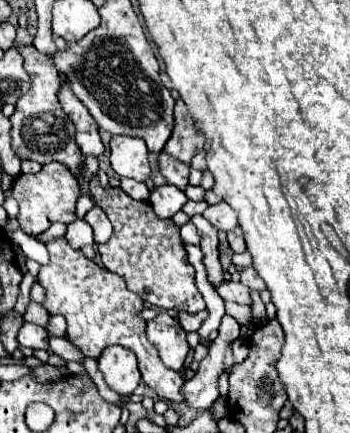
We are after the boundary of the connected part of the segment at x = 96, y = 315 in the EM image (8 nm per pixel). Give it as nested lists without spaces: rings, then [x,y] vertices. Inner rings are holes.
[[[57,238],[53,242],[47,242],[47,250],[51,254],[49,266],[43,266],[39,270],[37,282],[45,288],[47,298],[43,302],[45,310],[49,314],[61,314],[67,320],[67,334],[69,340],[91,358],[99,358],[105,346],[121,344],[135,352],[139,360],[139,370],[143,374],[145,384],[157,392],[159,398],[165,398],[169,402],[183,402],[183,376],[171,368],[167,368],[153,344],[145,336],[145,320],[139,318],[139,310],[143,308],[143,302],[139,296],[135,296],[125,284],[123,278],[117,274],[111,274],[97,262],[91,262],[83,256],[81,250],[73,250],[65,238]]]

